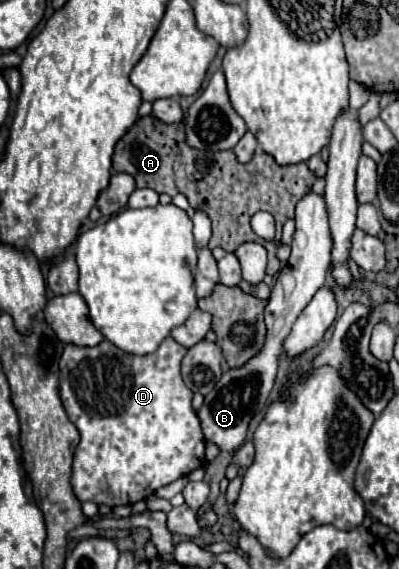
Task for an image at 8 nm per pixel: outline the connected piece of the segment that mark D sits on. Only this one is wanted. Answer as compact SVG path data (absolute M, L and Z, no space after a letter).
M166 337L150 355L130 355L110 341L96 347L78 347L68 343L60 357L60 397L68 419L80 433L80 443L74 453L72 489L80 501L104 503L108 507L132 505L148 499L158 487L164 487L204 463L204 435L198 417L192 409L192 391L182 383L180 361L186 347Z

